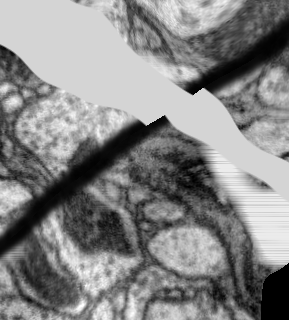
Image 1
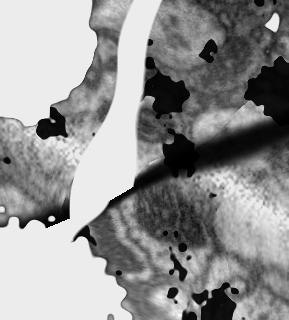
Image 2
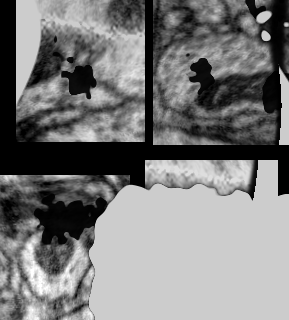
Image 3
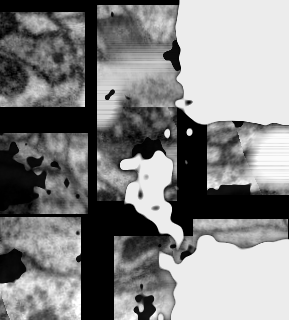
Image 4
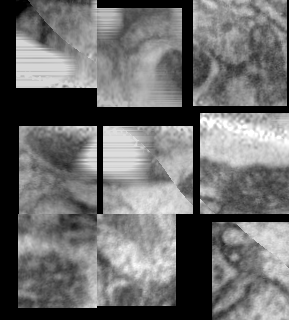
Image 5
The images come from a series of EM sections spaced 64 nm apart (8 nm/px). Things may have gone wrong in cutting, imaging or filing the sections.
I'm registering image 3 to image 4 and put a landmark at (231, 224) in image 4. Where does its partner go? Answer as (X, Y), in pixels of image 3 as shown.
(72, 303)

